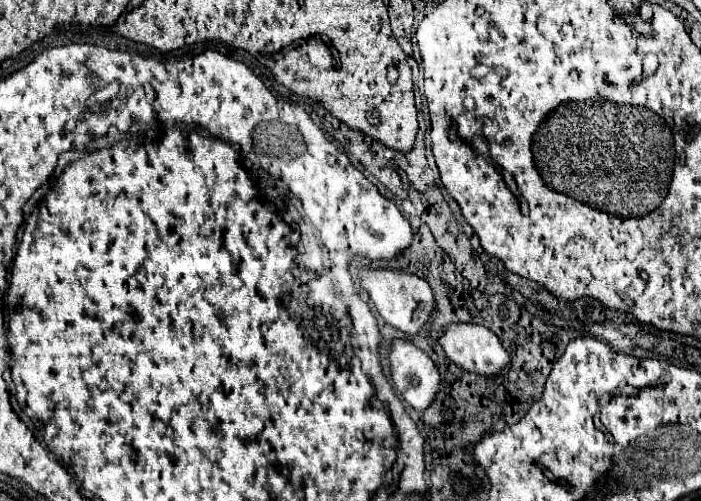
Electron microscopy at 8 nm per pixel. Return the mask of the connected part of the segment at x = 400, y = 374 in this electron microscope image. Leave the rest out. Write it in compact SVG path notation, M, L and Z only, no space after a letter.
M392 340L388 362L394 388L404 400L418 412L430 406L440 386L440 374L428 354L408 340Z

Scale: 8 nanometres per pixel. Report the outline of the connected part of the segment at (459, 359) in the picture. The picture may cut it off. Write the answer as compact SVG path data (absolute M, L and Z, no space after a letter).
M448 324L440 332L440 346L454 364L468 372L490 376L510 362L510 354L502 348L496 334L478 324Z

